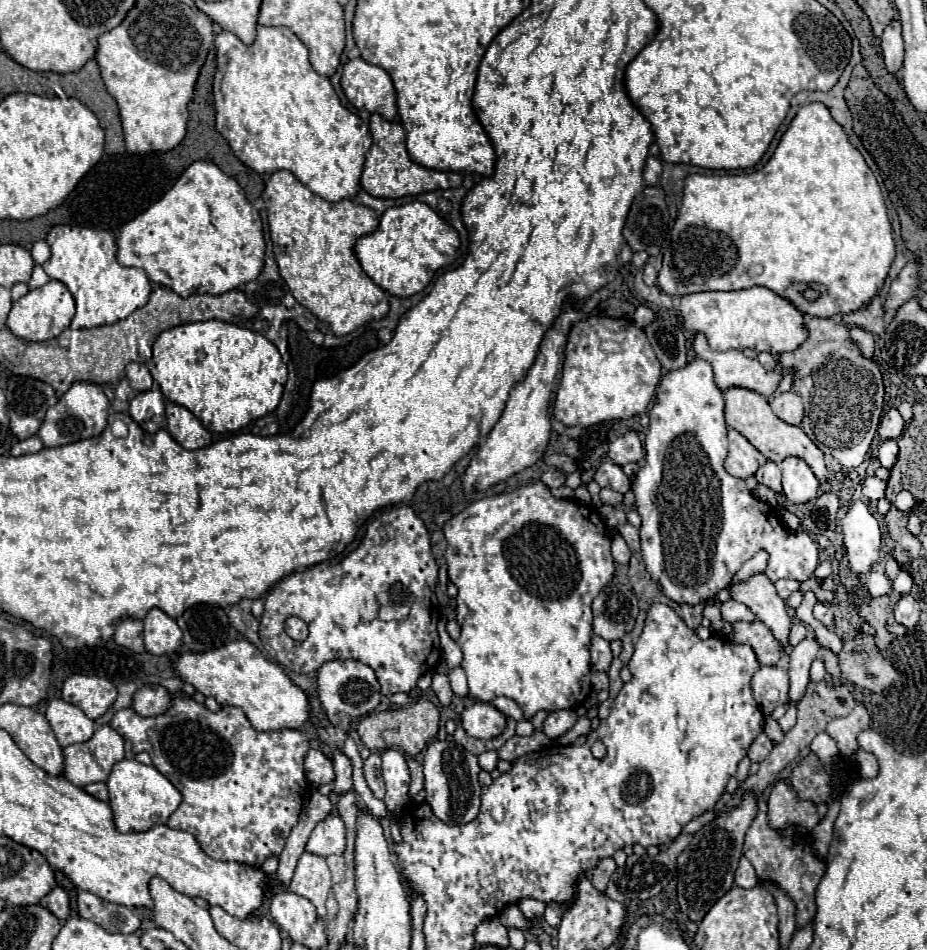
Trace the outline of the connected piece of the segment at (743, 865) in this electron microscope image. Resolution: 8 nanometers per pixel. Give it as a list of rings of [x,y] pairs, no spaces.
[[[742,856],[740,866],[736,870],[736,886],[740,888],[754,888],[758,884],[758,876],[754,872],[754,866]]]

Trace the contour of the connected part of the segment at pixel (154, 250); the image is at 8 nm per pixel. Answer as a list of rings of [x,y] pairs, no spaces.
[[[194,162],[184,170],[170,192],[118,230],[116,260],[122,266],[142,268],[152,282],[168,286],[184,298],[190,294],[224,294],[260,274],[264,266],[262,220],[232,176],[224,174],[212,162]]]

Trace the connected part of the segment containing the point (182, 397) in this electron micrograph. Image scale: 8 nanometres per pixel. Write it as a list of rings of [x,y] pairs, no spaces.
[[[222,320],[180,324],[170,330],[164,330],[156,338],[152,358],[146,366],[168,400],[186,406],[198,420],[202,420],[206,430],[216,434],[236,432],[254,418],[270,414],[278,406],[286,384],[286,364],[282,362],[278,348],[262,334],[248,328],[238,328]]]

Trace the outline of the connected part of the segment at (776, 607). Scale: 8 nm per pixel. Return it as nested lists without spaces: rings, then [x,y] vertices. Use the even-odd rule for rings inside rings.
[[[756,574],[748,582],[730,586],[730,598],[746,604],[760,622],[768,626],[774,638],[786,648],[792,620],[786,612],[786,602],[776,594],[774,584],[766,574]]]

